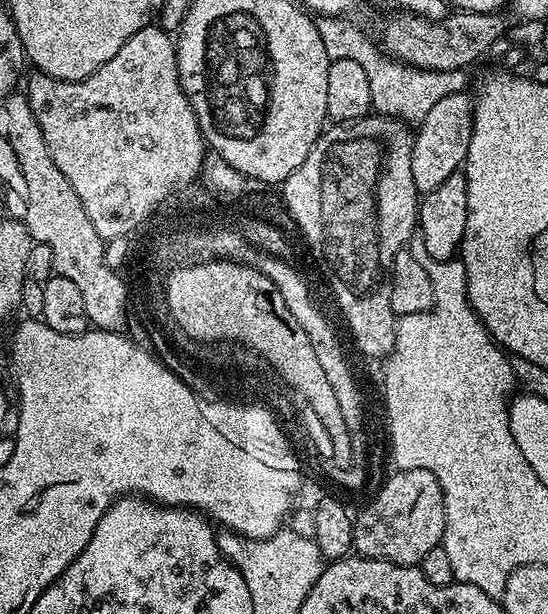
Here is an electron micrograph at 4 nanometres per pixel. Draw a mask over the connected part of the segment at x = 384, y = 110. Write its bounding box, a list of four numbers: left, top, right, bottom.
[317,16,466,123]

